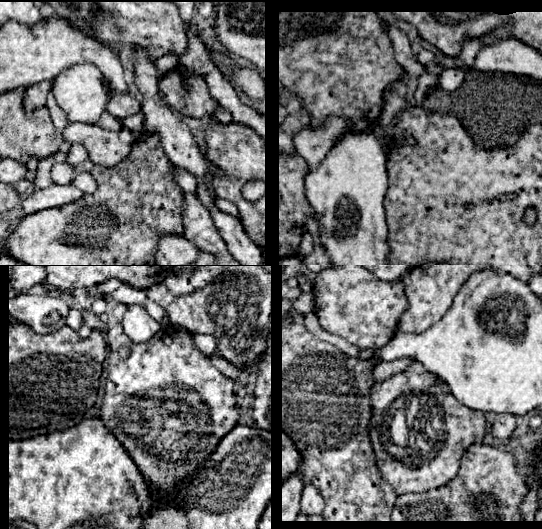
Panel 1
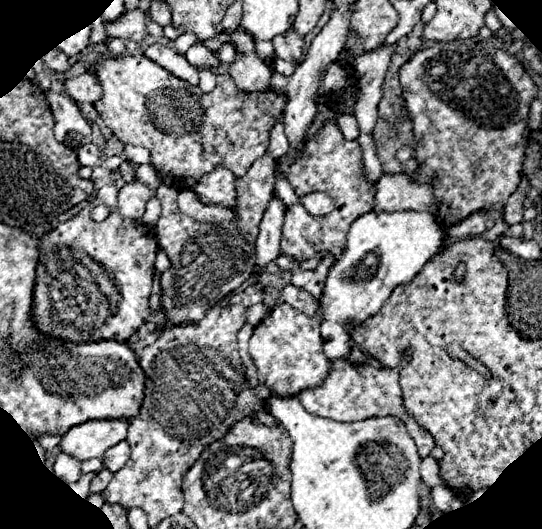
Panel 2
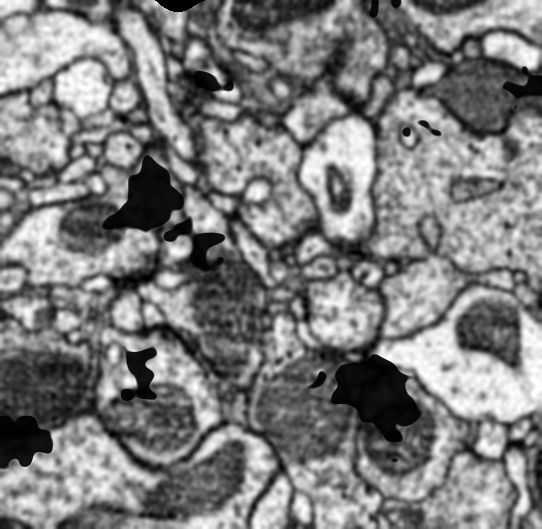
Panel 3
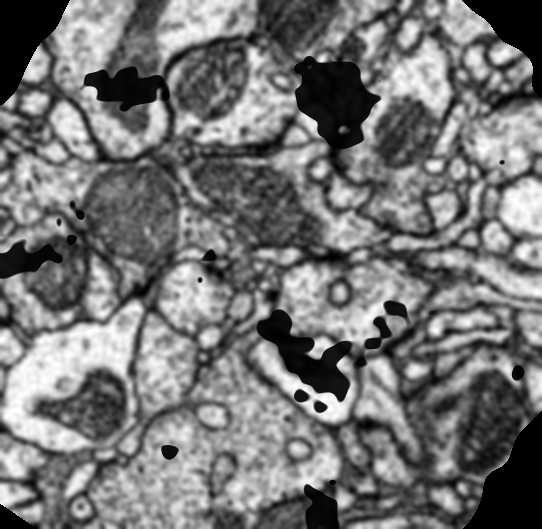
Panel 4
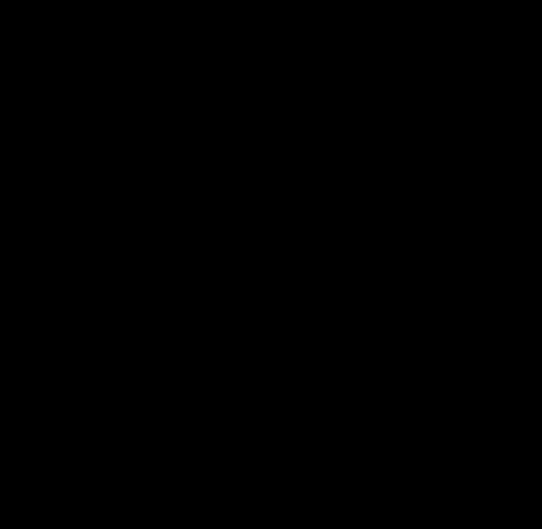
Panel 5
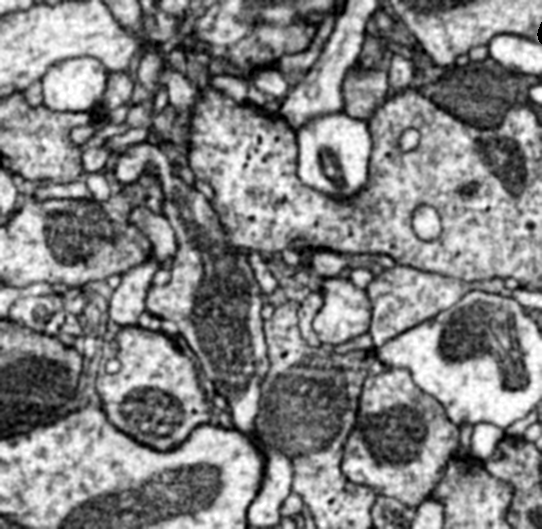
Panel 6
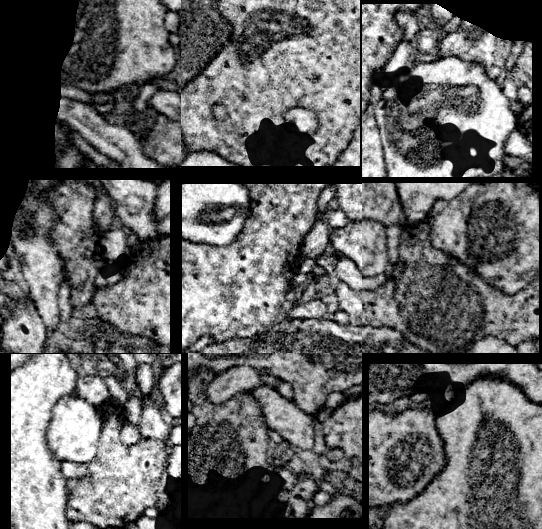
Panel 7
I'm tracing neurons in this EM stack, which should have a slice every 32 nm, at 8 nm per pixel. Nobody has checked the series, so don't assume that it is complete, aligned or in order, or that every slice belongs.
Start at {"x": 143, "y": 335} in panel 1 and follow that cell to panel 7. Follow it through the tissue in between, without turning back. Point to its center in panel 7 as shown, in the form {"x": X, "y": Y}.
{"x": 298, "y": 428}

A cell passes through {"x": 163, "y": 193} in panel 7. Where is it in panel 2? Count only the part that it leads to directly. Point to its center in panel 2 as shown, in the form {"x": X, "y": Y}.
{"x": 385, "y": 250}

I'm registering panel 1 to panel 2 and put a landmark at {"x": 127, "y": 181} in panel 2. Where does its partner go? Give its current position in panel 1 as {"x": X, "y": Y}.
{"x": 120, "y": 311}

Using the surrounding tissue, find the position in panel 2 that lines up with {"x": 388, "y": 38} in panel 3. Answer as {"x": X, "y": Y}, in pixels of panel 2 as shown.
{"x": 515, "y": 191}

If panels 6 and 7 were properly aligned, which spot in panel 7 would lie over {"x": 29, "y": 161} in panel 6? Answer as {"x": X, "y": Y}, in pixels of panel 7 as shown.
{"x": 137, "y": 493}

